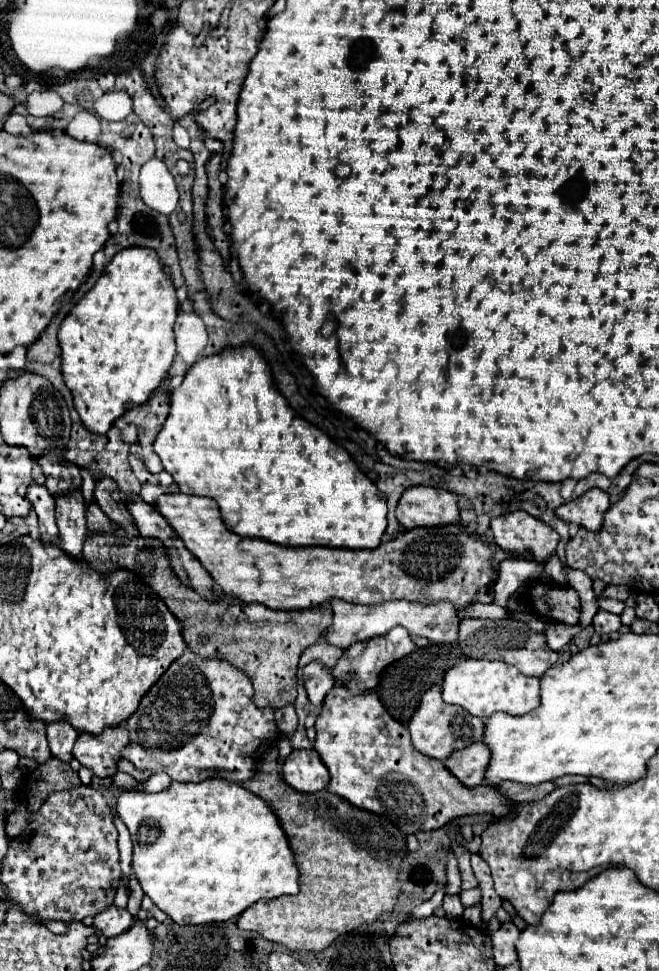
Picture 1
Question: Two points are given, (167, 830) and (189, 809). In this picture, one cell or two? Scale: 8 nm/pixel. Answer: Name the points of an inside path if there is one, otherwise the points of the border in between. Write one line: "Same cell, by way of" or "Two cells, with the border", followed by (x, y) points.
Same cell, by way of (188, 806)

